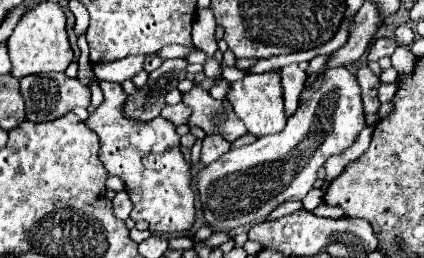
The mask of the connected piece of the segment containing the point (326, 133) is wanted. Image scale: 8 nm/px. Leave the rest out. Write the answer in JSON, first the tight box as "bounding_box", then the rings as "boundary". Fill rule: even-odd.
{"bounding_box":[197,66,367,230],"boundary":[[[341,66],[341,68],[329,68],[325,70],[323,74],[317,76],[317,80],[313,84],[307,84],[307,88],[303,90],[303,96],[301,96],[301,104],[299,104],[299,110],[287,120],[287,126],[277,132],[277,134],[271,134],[271,136],[261,136],[257,138],[253,144],[249,146],[241,146],[237,150],[229,150],[225,152],[215,164],[209,164],[205,166],[201,172],[199,172],[199,178],[197,178],[197,190],[199,190],[199,196],[201,196],[201,204],[203,204],[203,214],[205,214],[205,220],[209,226],[217,228],[217,230],[233,230],[233,228],[239,228],[239,226],[245,226],[245,224],[255,224],[255,222],[261,222],[267,218],[267,214],[271,214],[279,204],[283,204],[285,200],[303,200],[307,196],[307,192],[313,188],[315,180],[317,180],[317,170],[331,158],[331,156],[337,156],[341,152],[345,152],[349,146],[353,146],[353,142],[357,140],[359,132],[367,126],[365,122],[365,110],[363,110],[363,100],[361,100],[361,88],[359,88],[359,82],[357,82],[357,76],[347,68],[347,66]]]}

